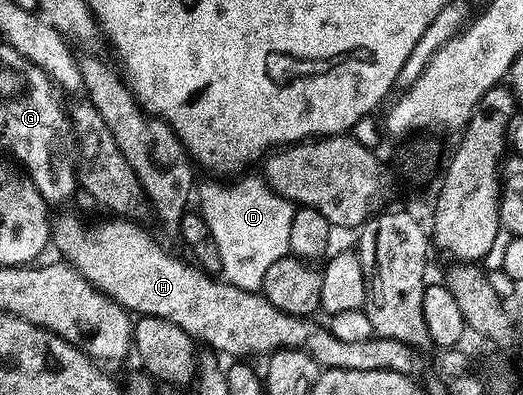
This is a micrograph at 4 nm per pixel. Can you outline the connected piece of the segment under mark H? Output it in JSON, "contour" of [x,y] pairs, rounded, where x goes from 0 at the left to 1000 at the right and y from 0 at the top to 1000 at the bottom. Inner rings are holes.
{"contour":[[[145,547],[105,549],[96,577],[96,608],[117,638],[120,656],[138,676],[147,678],[195,744],[203,744],[218,765],[235,775],[247,795],[270,800],[300,800],[317,805],[317,815],[333,815],[333,825],[348,825],[369,863],[386,861],[403,889],[426,896],[436,906],[482,906],[530,891],[533,881],[576,881],[604,909],[614,934],[644,932],[646,937],[746,937],[771,952],[788,952],[803,922],[805,894],[793,881],[776,876],[753,856],[730,856],[711,848],[700,866],[654,866],[639,856],[623,825],[612,830],[597,805],[556,800],[532,785],[497,739],[472,739],[455,724],[423,714],[382,678],[358,678],[337,648],[327,648],[279,580],[252,552],[205,552],[178,577],[166,577]]]}

